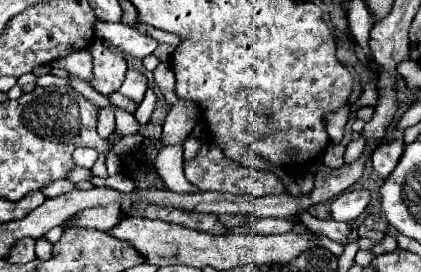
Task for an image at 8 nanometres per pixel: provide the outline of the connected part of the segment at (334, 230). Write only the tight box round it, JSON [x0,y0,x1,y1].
[300,212,350,244]

